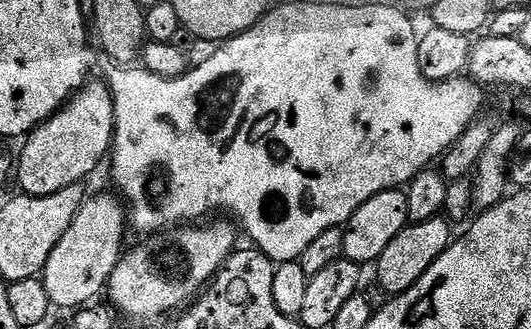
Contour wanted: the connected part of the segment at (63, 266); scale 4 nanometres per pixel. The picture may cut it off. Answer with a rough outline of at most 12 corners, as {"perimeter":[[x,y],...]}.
{"perimeter":[[87,196],[40,274],[77,311],[109,286],[128,210]]}

